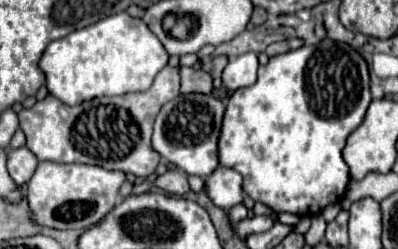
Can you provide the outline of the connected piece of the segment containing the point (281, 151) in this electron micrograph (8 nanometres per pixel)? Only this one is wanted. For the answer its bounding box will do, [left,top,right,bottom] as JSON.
[217,38,369,216]

